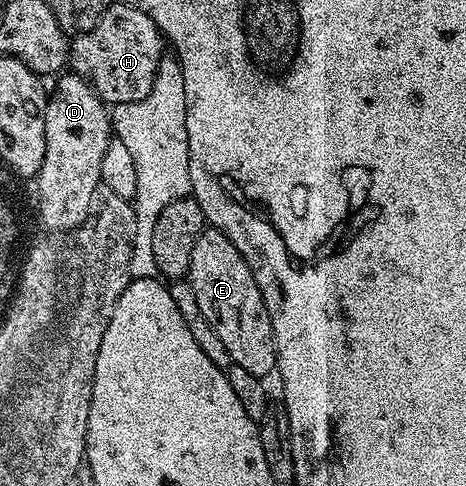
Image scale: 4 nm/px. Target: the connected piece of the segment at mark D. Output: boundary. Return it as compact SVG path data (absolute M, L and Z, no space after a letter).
M63 72L54 83L44 111L46 150L42 166L38 169L37 183L46 192L47 203L70 207L78 199L78 161L97 163L104 159L104 151L108 151L108 143L112 139L112 116L93 85L77 73Z

